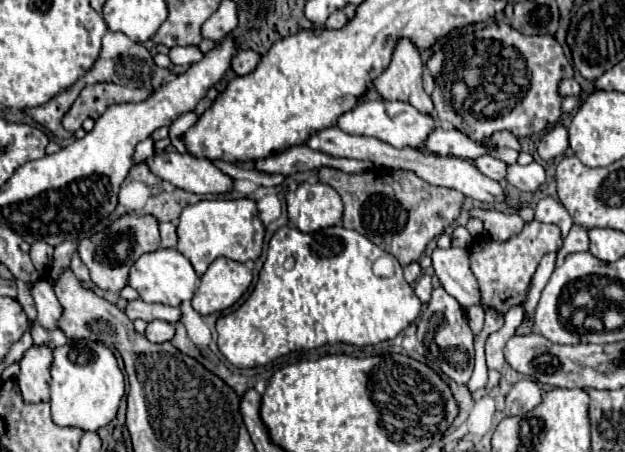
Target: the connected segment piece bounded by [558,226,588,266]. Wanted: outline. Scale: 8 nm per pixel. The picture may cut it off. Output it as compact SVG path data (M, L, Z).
M574 226L570 230L570 234L566 236L562 250L558 252L558 266L562 264L562 260L572 254L572 252L586 252L588 250L588 230L582 226Z

